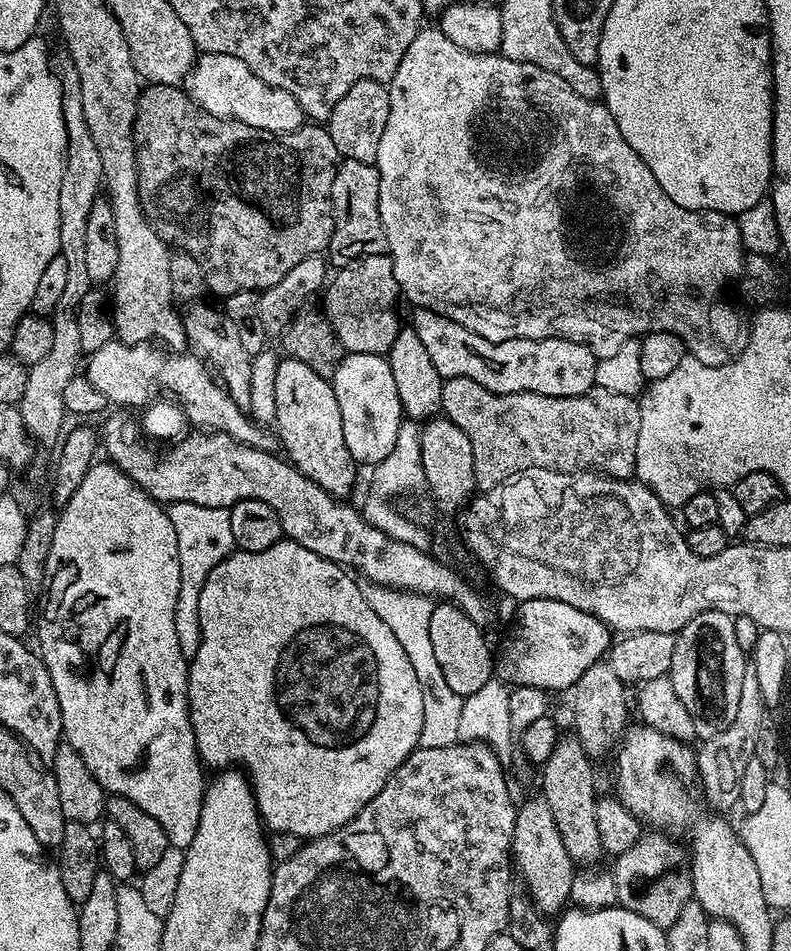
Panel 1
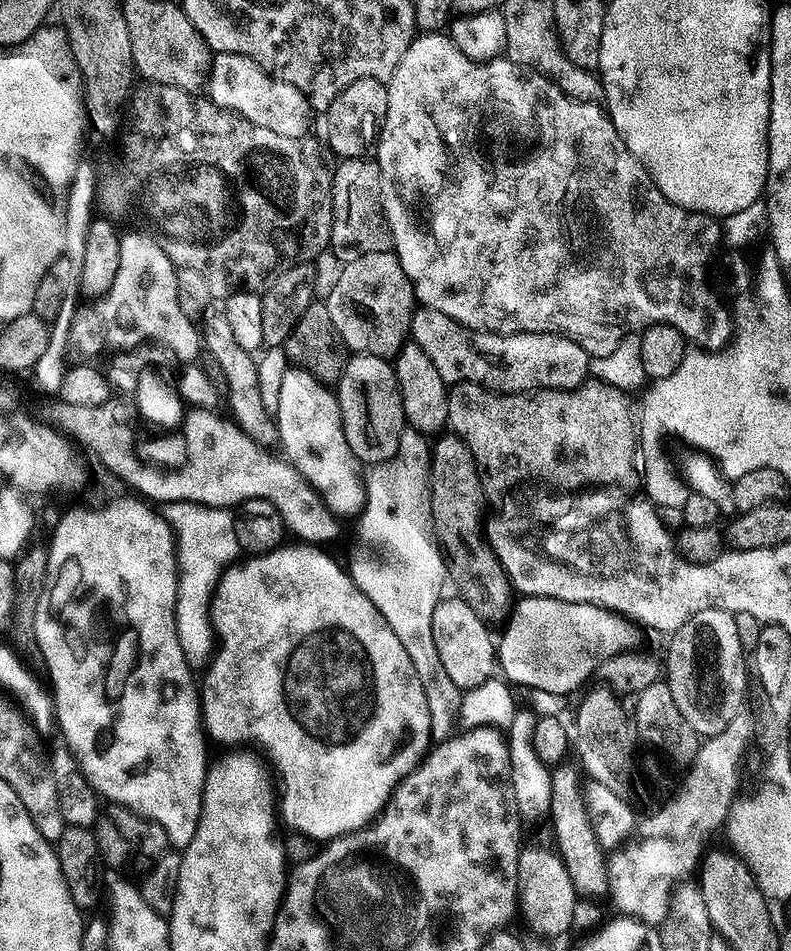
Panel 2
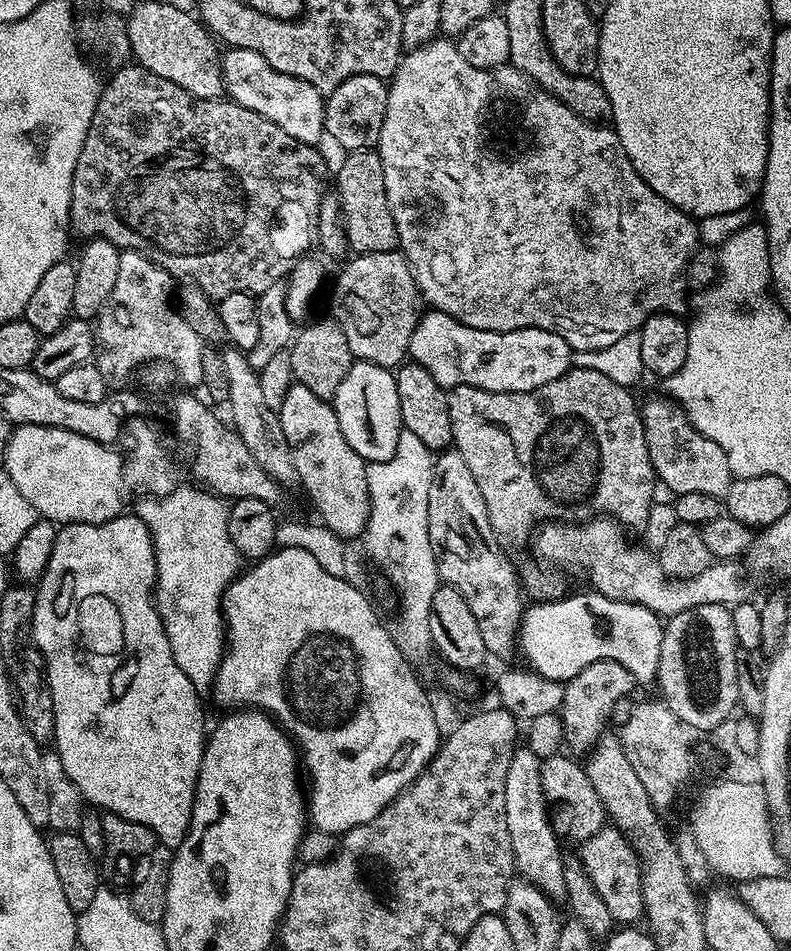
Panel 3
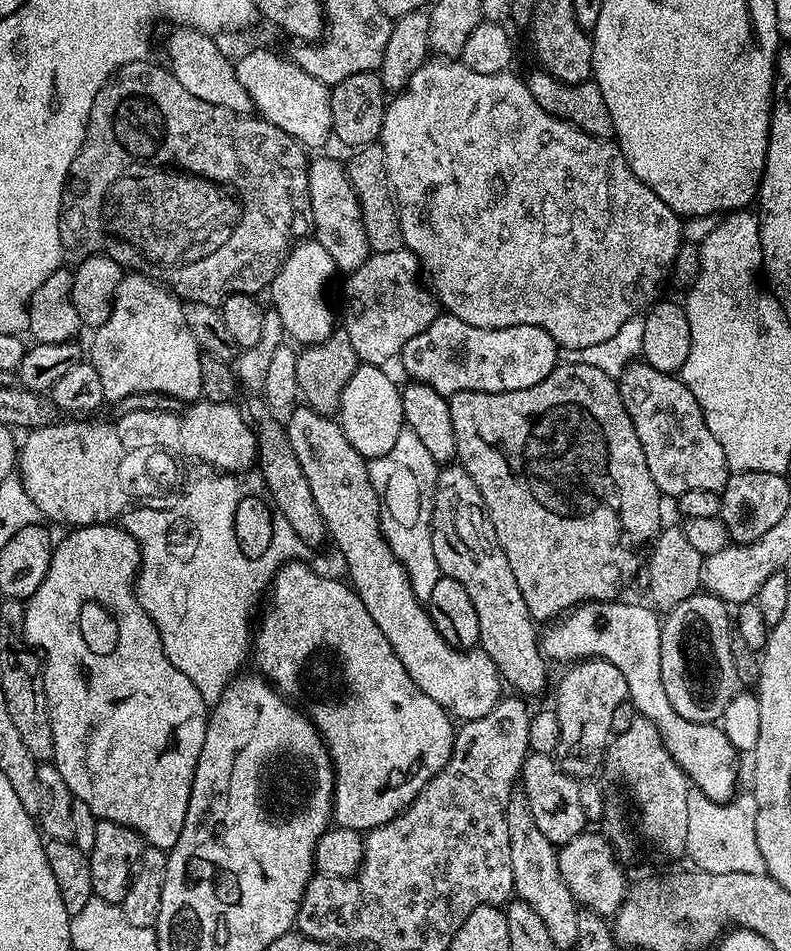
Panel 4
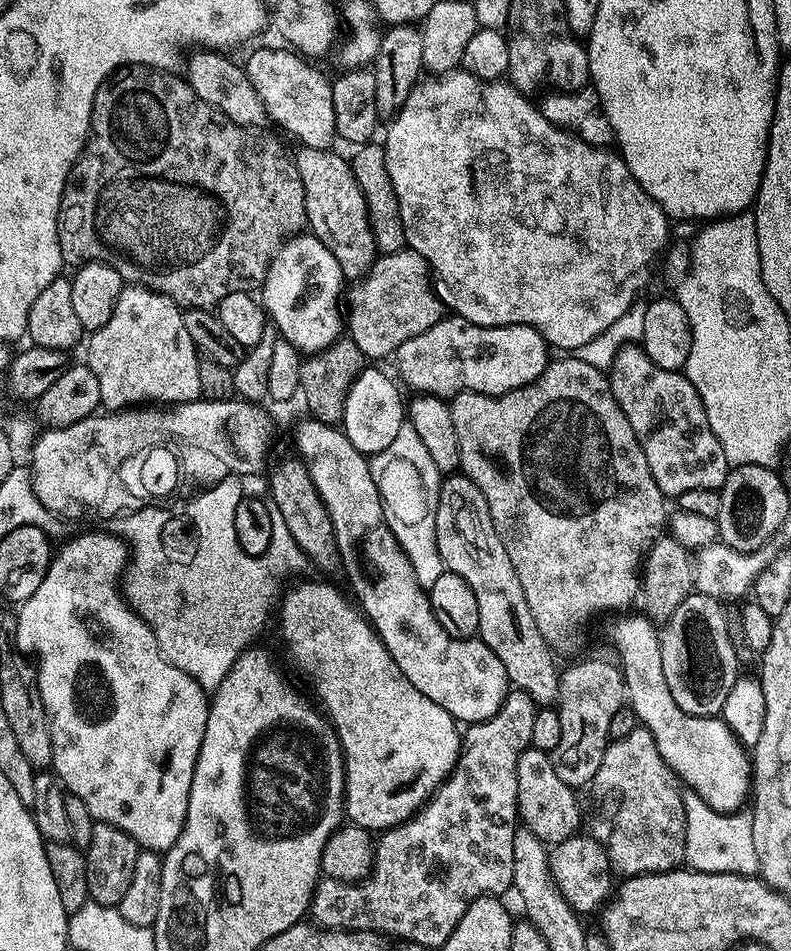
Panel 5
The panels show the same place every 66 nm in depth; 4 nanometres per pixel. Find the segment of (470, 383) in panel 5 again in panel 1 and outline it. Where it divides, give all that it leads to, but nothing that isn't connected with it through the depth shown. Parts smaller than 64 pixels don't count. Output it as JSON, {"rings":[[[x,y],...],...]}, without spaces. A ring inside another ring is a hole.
{"rings":[[[417,307],[410,326],[422,341],[438,374],[445,378],[470,378],[486,390],[502,394],[533,392],[547,396],[580,396],[594,387],[598,358],[584,344],[558,337],[545,340],[503,340],[494,342],[466,330],[435,308]]]}

